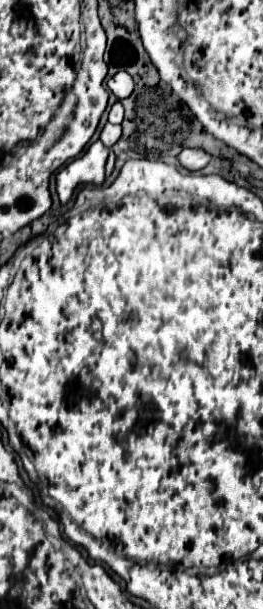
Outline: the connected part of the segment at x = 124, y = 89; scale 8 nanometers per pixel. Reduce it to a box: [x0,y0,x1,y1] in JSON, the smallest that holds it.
[107,70,133,100]

